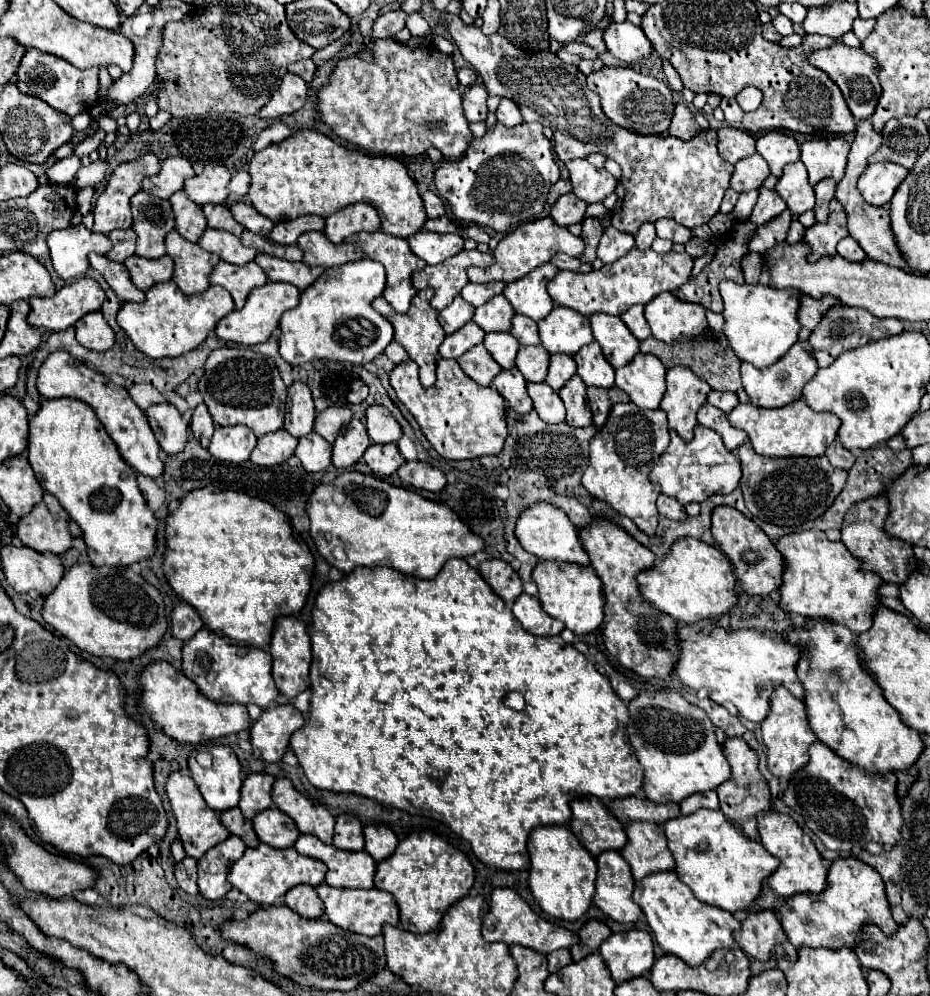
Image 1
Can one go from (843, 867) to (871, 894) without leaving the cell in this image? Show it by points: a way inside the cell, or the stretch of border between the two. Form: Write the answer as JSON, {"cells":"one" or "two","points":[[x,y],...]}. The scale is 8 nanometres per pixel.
{"cells":"one","points":[[860,892]]}

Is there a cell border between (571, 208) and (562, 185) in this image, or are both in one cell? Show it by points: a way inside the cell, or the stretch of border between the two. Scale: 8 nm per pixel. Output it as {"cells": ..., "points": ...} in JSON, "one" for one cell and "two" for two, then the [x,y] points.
{"cells":"two","points":[[552,207],[553,204],[555,204],[555,202],[557,202],[557,200],[563,194],[568,194],[572,191]]}

